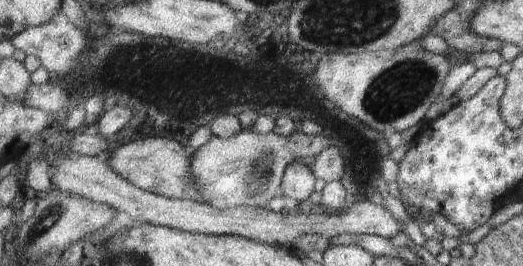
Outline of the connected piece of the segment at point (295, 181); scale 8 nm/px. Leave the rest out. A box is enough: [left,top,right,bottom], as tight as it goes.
[281,161,317,203]

